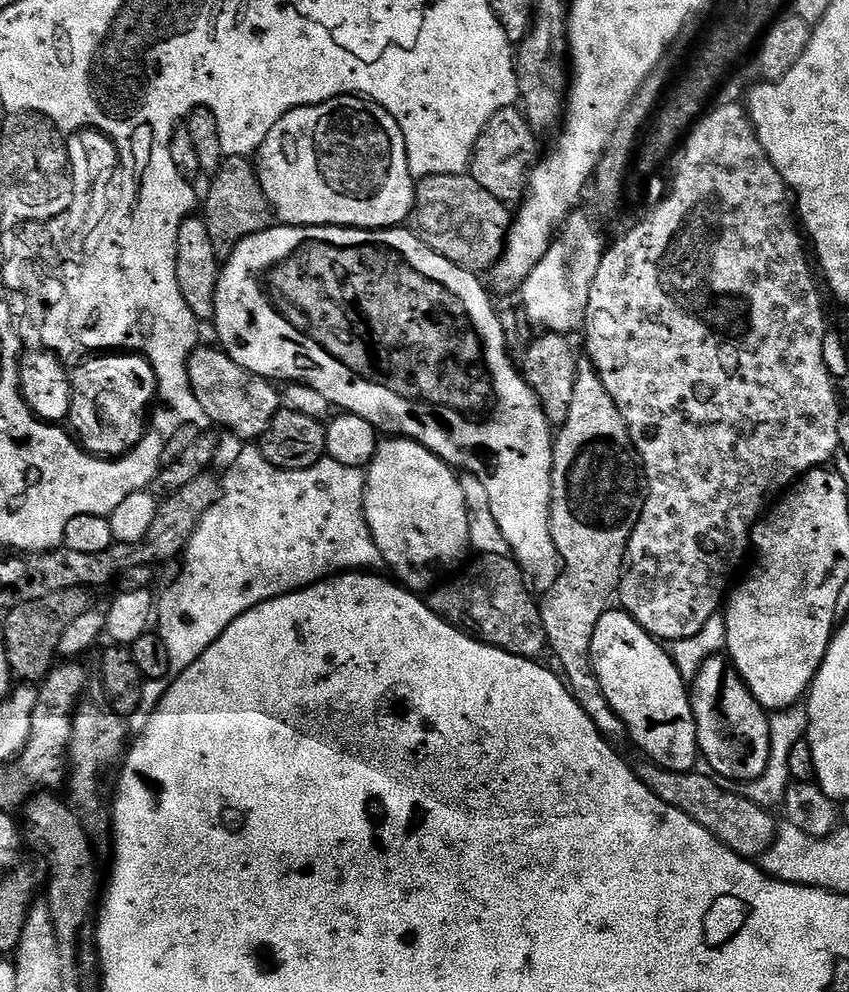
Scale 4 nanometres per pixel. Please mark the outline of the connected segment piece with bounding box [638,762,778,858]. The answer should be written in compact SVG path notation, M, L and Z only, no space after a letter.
M644 762L638 768L638 775L655 796L662 798L662 802L694 818L698 826L710 830L710 834L714 834L714 838L718 838L718 842L722 842L734 854L745 858L763 857L764 851L776 836L778 820L772 817L775 815L769 809L750 802L750 798L740 795L739 791L732 789L731 792L730 789L723 788L728 786L717 782L711 775L703 776L700 770L669 772L667 768L660 767L659 763Z

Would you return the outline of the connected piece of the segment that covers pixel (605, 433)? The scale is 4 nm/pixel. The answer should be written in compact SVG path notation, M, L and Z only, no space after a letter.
M591 360L579 361L574 382L574 402L570 402L570 414L564 425L555 433L552 446L552 537L556 551L562 561L558 575L552 581L547 592L539 601L542 614L542 626L546 626L546 638L550 652L556 655L560 663L559 671L572 691L572 697L586 710L586 718L609 742L625 739L626 729L618 714L606 702L598 674L594 674L592 665L592 643L598 618L609 611L611 602L620 586L620 571L624 565L624 556L632 542L632 531L644 513L646 481L642 471L640 455L628 433L624 419L620 417L614 398L606 390L602 378L596 373Z

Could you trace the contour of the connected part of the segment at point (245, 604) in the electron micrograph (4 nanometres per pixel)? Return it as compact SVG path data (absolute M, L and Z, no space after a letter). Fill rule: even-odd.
M244 446L244 449L236 456L236 461L232 464L232 469L225 476L222 476L220 485L220 497L206 510L202 518L199 529L192 535L188 542L187 548L182 553L184 565L180 568L180 573L176 576L176 581L165 590L161 596L158 596L158 620L160 616L160 625L158 631L162 642L166 642L166 650L170 653L170 666L172 672L179 674L185 672L202 654L206 654L208 647L229 626L234 623L242 614L246 614L250 609L256 608L259 604L264 604L268 600L273 600L279 596L284 596L287 592L296 592L299 588L309 588L310 585L316 584L319 580L327 580L328 577L337 575L342 572L353 570L376 570L381 567L382 557L380 548L376 544L376 539L372 536L370 526L364 517L364 478L366 472L364 468L351 468L342 466L338 462L327 458L319 460L314 467L297 472L287 472L281 468L276 468L260 452L259 447Z

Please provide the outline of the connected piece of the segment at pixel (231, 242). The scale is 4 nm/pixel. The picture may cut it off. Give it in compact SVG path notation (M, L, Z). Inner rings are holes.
M225 155L211 180L208 197L202 200L202 218L206 222L206 230L210 230L210 242L214 242L217 256L226 258L236 249L238 242L273 227L274 213L260 185L256 165L249 157Z

